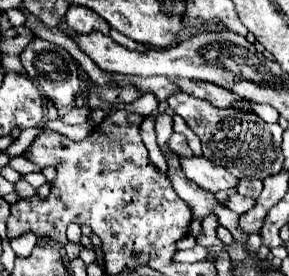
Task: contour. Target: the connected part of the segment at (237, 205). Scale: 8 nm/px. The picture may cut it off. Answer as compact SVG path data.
M232 194L224 200L224 206L228 206L230 210L242 214L242 212L248 212L256 202L252 198L246 198L246 196L240 196L240 194Z

